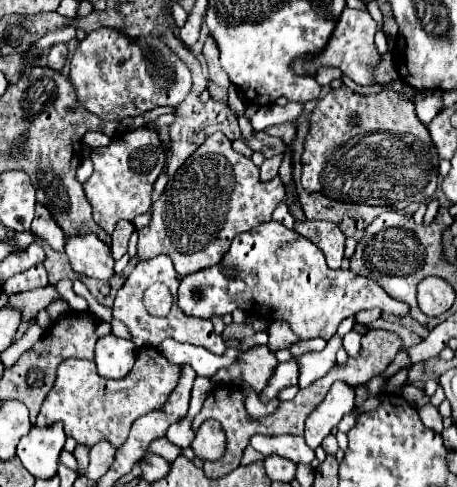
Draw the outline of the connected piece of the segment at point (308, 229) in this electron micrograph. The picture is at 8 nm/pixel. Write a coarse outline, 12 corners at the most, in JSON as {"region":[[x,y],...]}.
{"region":[[297,221],[293,229],[341,267],[345,235],[327,221]]}

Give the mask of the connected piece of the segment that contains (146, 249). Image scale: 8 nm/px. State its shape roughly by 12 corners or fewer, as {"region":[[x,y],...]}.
{"region":[[213,133],[187,157],[137,257],[179,277],[271,221],[285,189]]}

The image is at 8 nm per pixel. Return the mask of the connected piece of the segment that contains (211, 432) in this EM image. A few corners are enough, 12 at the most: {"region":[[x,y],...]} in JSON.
{"region":[[205,421],[189,445],[195,457],[217,461],[225,453],[219,421]]}

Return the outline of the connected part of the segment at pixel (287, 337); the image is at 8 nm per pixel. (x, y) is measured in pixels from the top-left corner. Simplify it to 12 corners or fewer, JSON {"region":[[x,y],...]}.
{"region":[[283,321],[271,323],[271,353],[289,349],[299,337]]}

